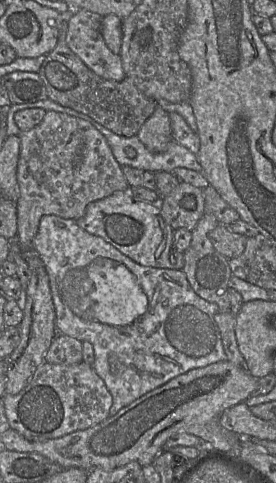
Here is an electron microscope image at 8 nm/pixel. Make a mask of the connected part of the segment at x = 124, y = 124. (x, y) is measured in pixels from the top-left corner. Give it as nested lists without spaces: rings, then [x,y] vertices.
[[[63,20],[57,45],[46,55],[38,71],[48,99],[88,115],[116,135],[124,137],[137,135],[142,125],[154,113],[158,106],[157,102],[141,93],[127,77],[116,82],[103,79],[90,70],[66,42],[67,22]]]

